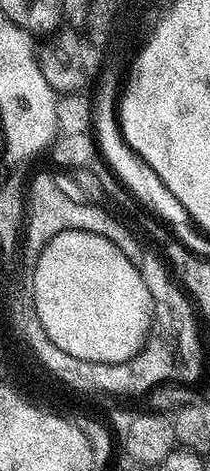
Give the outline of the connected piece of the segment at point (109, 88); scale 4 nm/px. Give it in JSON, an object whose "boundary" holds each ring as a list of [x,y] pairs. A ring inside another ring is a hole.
{"boundary":[[[107,79],[106,82],[100,84],[100,91],[98,91],[98,97],[96,97],[96,113],[92,117],[92,131],[97,149],[111,174],[117,177],[132,193],[133,197],[163,224],[174,228],[191,222],[189,213],[182,206],[182,203],[178,202],[178,197],[162,183],[162,179],[158,178],[158,173],[129,146],[127,138],[121,131],[119,120],[114,113],[114,97],[116,97],[114,81]]]}

